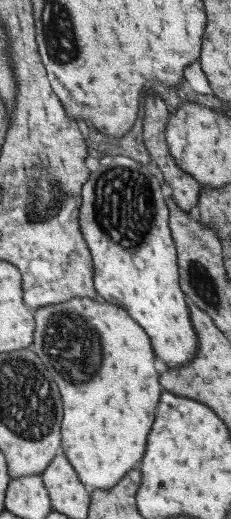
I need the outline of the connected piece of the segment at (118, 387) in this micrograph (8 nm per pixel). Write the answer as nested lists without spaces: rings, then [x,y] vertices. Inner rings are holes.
[[[68,299],[61,303],[54,303],[42,307],[38,307],[33,310],[33,319],[35,328],[33,332],[32,347],[34,347],[34,353],[38,356],[38,359],[46,368],[46,371],[52,375],[52,379],[56,381],[58,389],[60,389],[60,395],[62,395],[62,407],[64,407],[64,415],[62,415],[62,423],[60,423],[60,435],[62,437],[62,451],[70,465],[74,468],[78,480],[82,482],[84,489],[88,493],[92,490],[108,489],[114,484],[118,483],[122,479],[122,475],[134,467],[134,463],[142,457],[144,453],[144,443],[146,443],[146,435],[150,431],[150,425],[154,421],[154,409],[156,409],[156,403],[158,403],[158,397],[160,397],[160,391],[162,387],[158,385],[158,373],[154,369],[154,353],[150,349],[150,342],[146,333],[136,323],[132,321],[124,309],[112,305],[112,303],[106,303],[106,301],[92,301],[92,299]]]

